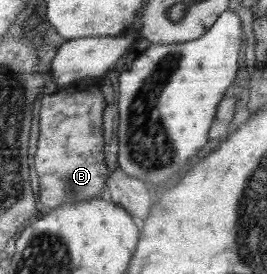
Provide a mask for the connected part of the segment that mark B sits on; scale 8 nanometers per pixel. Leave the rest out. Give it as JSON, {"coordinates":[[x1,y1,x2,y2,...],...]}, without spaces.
{"coordinates":[[88,84,88,90,70,86,60,88,58,93,42,96,41,102,40,138,34,156,34,168,40,176,40,202,54,208,62,203,105,195,109,170,104,152,102,116,107,104,103,93,94,84]]}

